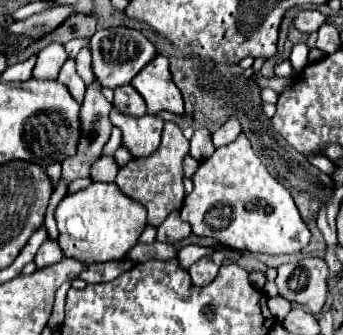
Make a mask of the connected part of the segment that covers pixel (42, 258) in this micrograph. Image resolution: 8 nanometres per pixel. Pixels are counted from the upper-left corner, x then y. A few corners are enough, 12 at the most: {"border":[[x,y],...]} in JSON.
{"border":[[46,240],[34,256],[38,268],[64,258],[58,242]]}

